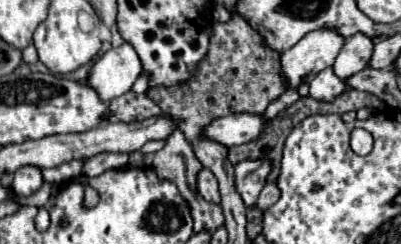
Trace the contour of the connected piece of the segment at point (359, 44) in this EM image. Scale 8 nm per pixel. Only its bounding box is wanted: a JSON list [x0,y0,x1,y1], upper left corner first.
[334,35,374,81]

